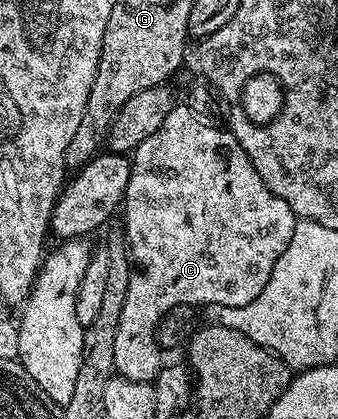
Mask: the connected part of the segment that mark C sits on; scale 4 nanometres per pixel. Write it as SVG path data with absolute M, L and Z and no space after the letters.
M176 104L169 112L169 116L165 116L165 124L161 124L161 128L157 128L157 132L153 132L153 136L149 136L149 140L142 142L130 155L131 175L129 184L125 188L121 218L123 214L123 224L127 228L125 229L125 241L129 247L129 257L134 270L129 280L129 292L125 292L125 304L121 304L121 320L117 324L117 337L113 340L113 360L115 361L115 374L118 377L128 378L134 382L154 383L165 362L156 337L156 327L162 320L163 314L187 302L192 304L217 302L216 304L222 307L247 305L250 301L257 300L257 296L261 295L262 290L269 283L275 261L281 256L281 252L285 252L289 240L293 240L297 219L289 208L289 204L285 204L285 200L277 197L261 180L257 168L253 168L249 156L243 151L241 144L230 129L218 130L217 127L218 125L210 122L202 122L185 104Z

